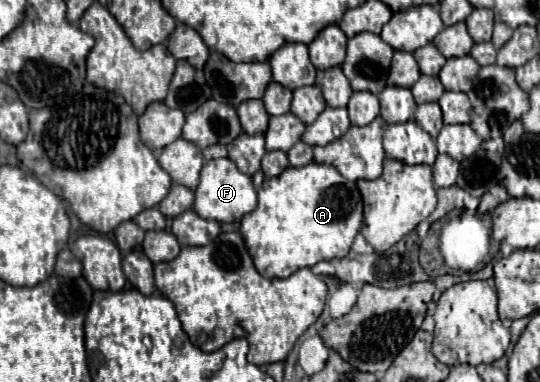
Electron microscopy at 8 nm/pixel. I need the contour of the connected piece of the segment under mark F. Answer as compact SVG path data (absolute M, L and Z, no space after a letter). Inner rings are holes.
M218 158L208 160L200 172L200 184L196 188L196 200L194 200L194 212L198 216L204 216L208 220L216 222L238 222L242 216L252 212L256 208L256 190L252 186L252 178L236 168L236 164L230 158Z

